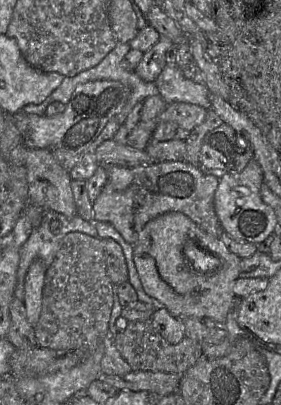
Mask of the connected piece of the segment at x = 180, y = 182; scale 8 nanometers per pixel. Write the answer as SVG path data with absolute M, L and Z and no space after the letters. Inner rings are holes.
M186 161L158 162L133 167L132 171L132 183L125 190L115 191L106 184L92 204L94 221L110 223L132 245L138 242L141 231L150 220L169 212L181 212L210 235L223 236L214 207L219 173L208 172Z

